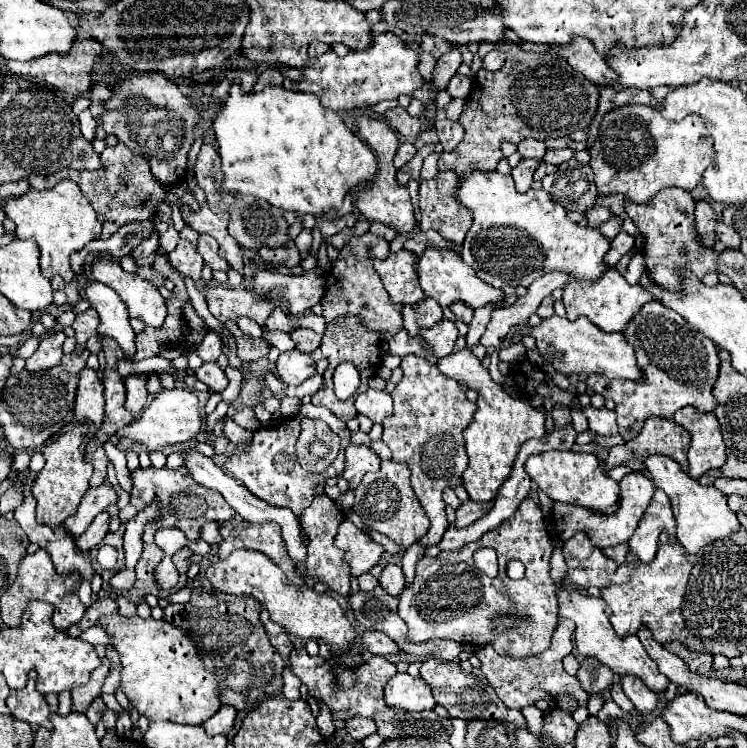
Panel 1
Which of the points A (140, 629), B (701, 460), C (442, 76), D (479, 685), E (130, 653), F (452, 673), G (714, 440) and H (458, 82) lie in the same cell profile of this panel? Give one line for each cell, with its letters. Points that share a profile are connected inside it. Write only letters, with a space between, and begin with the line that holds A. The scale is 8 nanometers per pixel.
A E
B G
C
D F
H

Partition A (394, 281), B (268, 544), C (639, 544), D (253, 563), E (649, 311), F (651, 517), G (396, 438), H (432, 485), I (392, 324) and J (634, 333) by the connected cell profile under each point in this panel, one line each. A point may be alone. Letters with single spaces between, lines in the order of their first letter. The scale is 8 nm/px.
A
B
C F
D
E J
G H
I

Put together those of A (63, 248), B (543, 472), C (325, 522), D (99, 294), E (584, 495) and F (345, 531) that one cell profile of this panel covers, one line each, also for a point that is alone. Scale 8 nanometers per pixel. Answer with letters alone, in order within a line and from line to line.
A
B E
C
D
F

